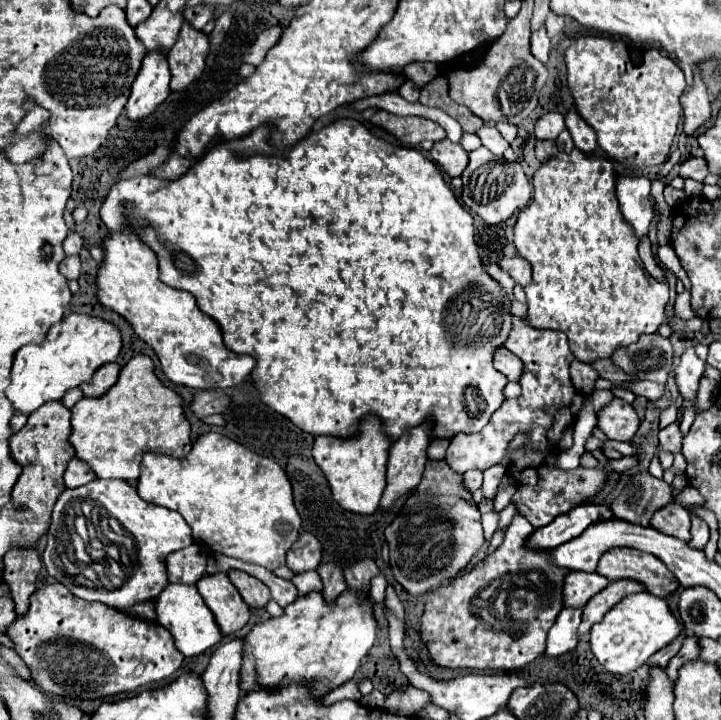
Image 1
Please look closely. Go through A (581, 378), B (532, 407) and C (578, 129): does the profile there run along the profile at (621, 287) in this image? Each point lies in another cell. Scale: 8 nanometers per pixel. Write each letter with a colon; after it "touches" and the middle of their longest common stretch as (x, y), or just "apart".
A: touches (583, 361)
B: touches (553, 329)
C: touches (584, 152)

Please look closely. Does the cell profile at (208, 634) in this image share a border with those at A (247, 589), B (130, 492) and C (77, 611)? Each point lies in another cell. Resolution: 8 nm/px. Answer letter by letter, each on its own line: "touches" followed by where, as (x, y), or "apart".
A: apart
B: touches (162, 591)
C: touches (171, 637)

